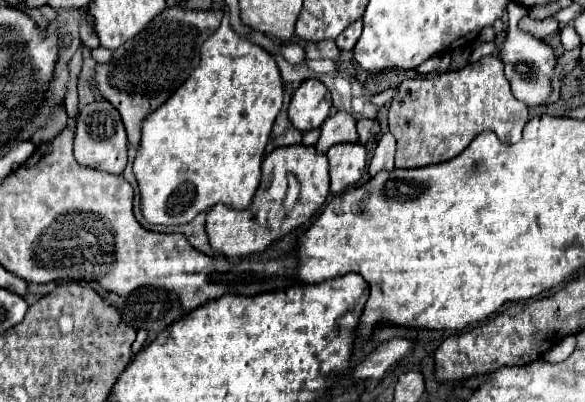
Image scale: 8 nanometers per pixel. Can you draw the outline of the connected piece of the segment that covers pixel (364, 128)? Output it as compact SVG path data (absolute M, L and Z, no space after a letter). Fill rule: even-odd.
M367 118L357 120L357 134L359 134L359 142L367 144L373 136L379 134L379 122L377 120L367 120Z

